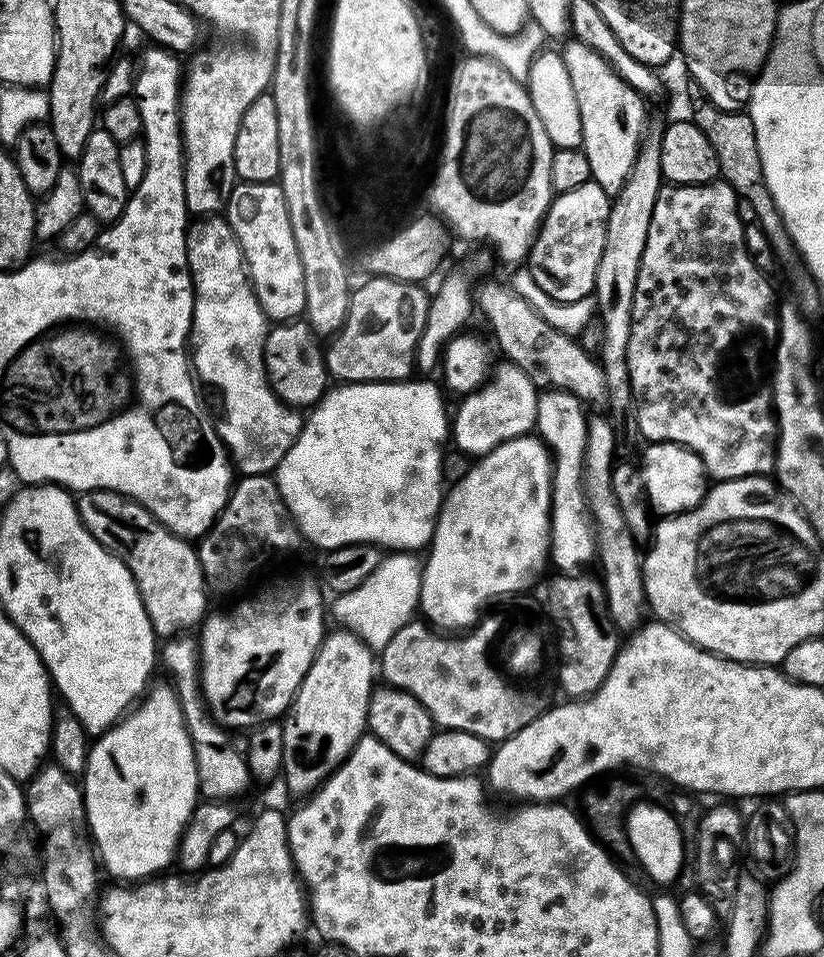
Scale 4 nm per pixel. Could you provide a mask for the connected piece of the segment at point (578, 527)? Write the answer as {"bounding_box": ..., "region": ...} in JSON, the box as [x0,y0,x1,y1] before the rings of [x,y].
{"bounding_box":[535,387,598,574],"region":[[[549,387],[541,391],[537,398],[535,431],[548,445],[555,460],[550,560],[564,574],[583,569],[580,568],[583,564],[588,564],[591,560],[593,563],[598,556],[596,525],[588,506],[588,493],[584,491],[584,455],[588,433],[588,416],[584,408],[579,397],[564,388]]]}

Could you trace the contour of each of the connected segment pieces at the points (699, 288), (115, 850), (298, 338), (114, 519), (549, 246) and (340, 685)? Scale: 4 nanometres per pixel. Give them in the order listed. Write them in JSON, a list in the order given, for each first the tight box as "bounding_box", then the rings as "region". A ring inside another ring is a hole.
[{"bounding_box":[628,178,780,481],"region":[[[717,178],[709,184],[669,184],[665,183],[658,194],[658,202],[654,202],[654,214],[650,214],[650,231],[646,234],[646,250],[642,250],[642,262],[638,266],[638,286],[634,286],[634,302],[632,303],[632,321],[630,322],[630,346],[628,347],[628,369],[630,370],[632,382],[632,395],[635,403],[640,408],[640,416],[635,417],[636,427],[639,435],[645,436],[645,441],[657,444],[681,444],[684,448],[699,456],[700,461],[713,481],[737,480],[747,476],[768,476],[776,470],[776,443],[778,441],[778,419],[774,401],[776,399],[776,347],[780,337],[780,322],[778,319],[778,299],[776,292],[772,289],[772,284],[768,281],[769,277],[761,270],[758,265],[750,258],[748,247],[744,241],[745,221],[740,220],[741,201],[738,199],[735,190],[729,186],[724,179]]]},{"bounding_box":[82,683,200,882],"region":[[[153,683],[135,707],[91,741],[82,773],[84,819],[95,855],[103,871],[105,868],[120,882],[143,882],[173,867],[180,836],[197,808],[200,796],[196,759],[190,734],[184,725],[180,700],[171,683],[163,683]]]},{"bounding_box":[264,318,330,410],"region":[[[300,318],[276,322],[269,327],[264,338],[264,369],[276,397],[297,410],[311,409],[330,388],[325,345],[315,330]]]},{"bounding_box":[76,492,210,638],"region":[[[81,492],[76,508],[86,530],[90,530],[102,547],[115,552],[130,570],[157,637],[171,638],[187,633],[192,630],[188,628],[195,629],[205,619],[209,611],[210,593],[208,585],[204,583],[196,548],[189,541],[183,536],[174,535],[138,501],[121,496],[118,492]]]},{"bounding_box":[526,179,613,302],"region":[[[593,179],[575,190],[553,195],[552,205],[532,240],[526,267],[543,292],[558,302],[578,302],[593,295],[598,274],[598,258],[606,244],[606,222],[613,197]]]},{"bounding_box":[282,631,374,798],"region":[[[329,631],[325,635],[310,670],[305,674],[300,689],[296,691],[291,708],[282,720],[282,780],[285,780],[289,790],[297,792],[300,798],[315,792],[340,767],[340,763],[354,750],[361,736],[365,735],[368,726],[368,703],[374,687],[374,653],[353,632],[339,631]]]}]

